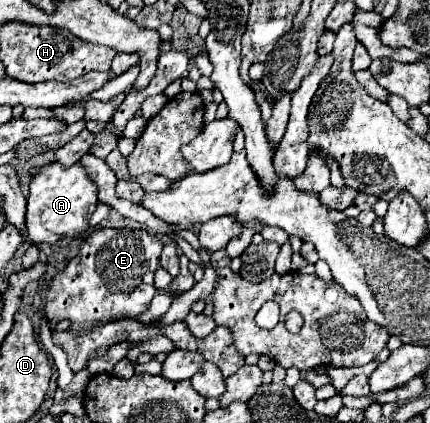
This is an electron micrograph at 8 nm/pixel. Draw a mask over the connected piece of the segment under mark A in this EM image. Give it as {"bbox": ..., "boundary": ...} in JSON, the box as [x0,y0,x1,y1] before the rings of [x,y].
{"bbox":[26,162,98,244],"boundary":[[[58,162],[46,164],[34,174],[30,182],[28,208],[26,208],[26,232],[36,244],[54,244],[60,238],[80,236],[90,226],[90,216],[96,210],[98,196],[96,186],[84,172],[82,164],[62,168]]]}

